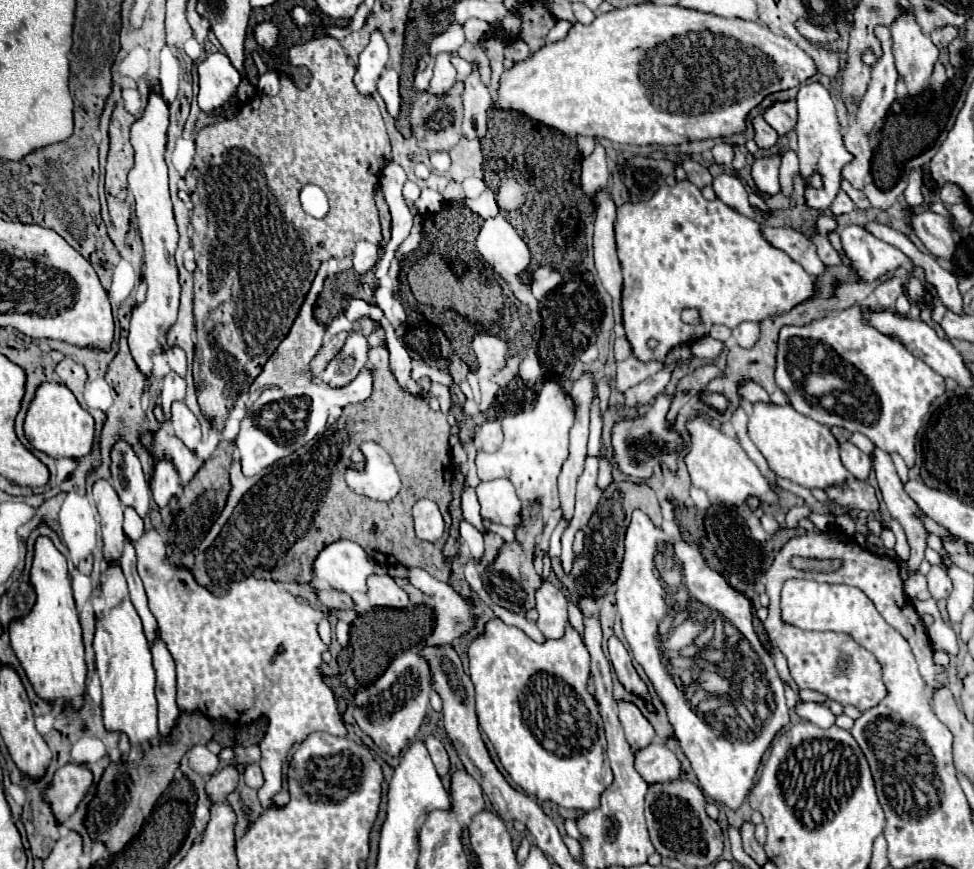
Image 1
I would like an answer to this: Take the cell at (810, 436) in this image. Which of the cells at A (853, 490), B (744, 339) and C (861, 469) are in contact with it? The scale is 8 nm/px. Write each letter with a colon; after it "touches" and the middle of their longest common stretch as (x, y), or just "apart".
A: touches (838, 485)
B: apart
C: touches (841, 461)

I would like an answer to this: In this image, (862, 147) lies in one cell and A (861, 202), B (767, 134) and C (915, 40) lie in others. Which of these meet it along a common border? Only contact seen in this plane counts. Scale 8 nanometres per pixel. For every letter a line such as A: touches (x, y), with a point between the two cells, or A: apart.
A: touches (851, 183)
B: apart
C: touches (892, 54)

